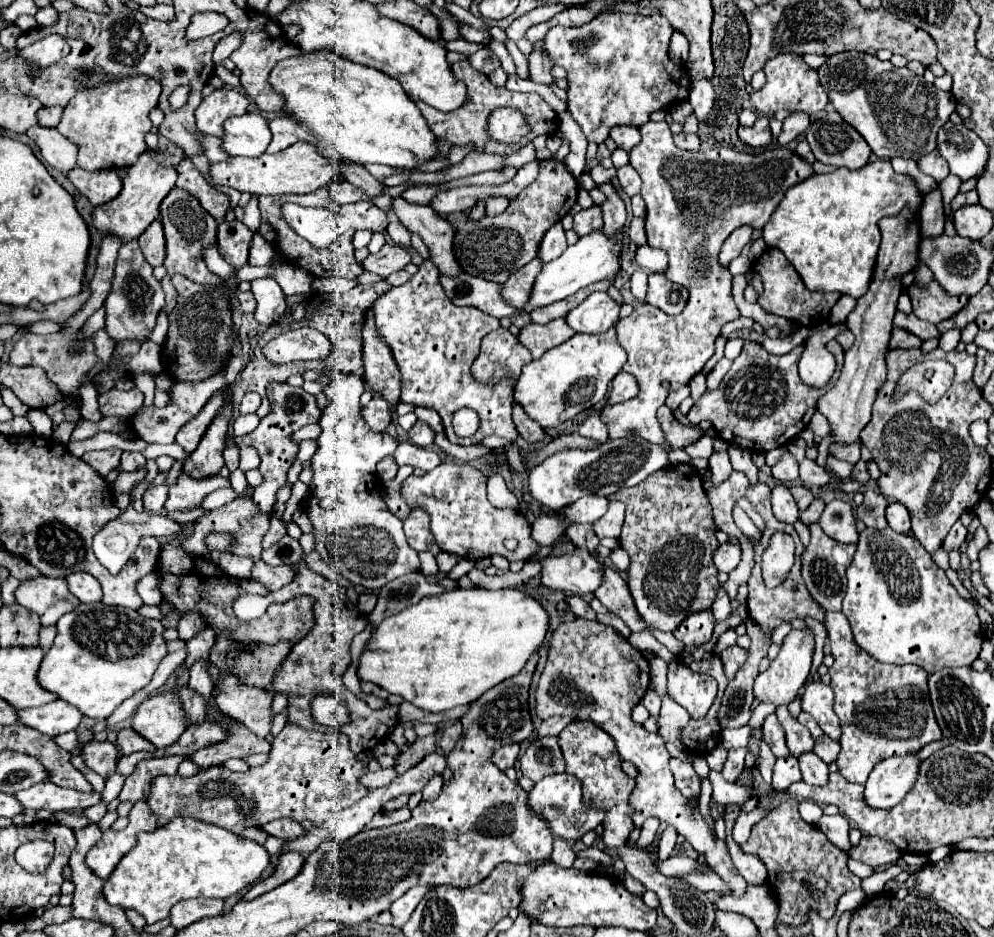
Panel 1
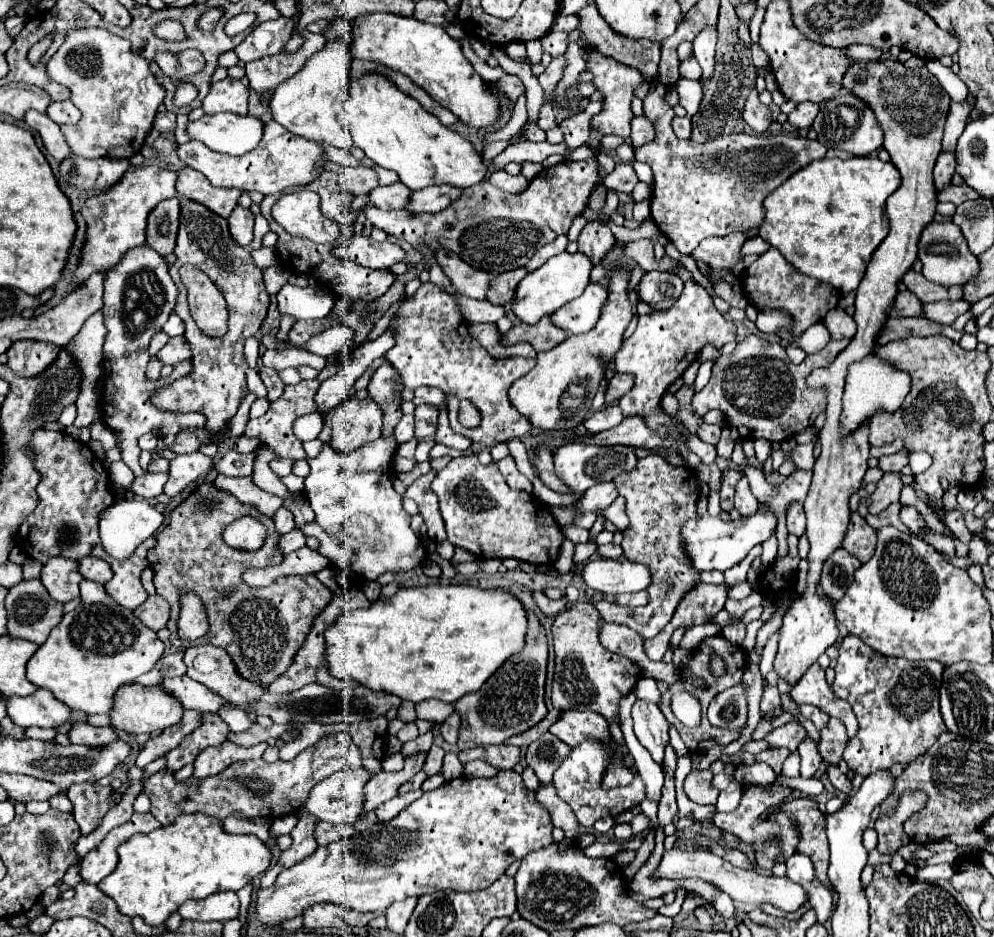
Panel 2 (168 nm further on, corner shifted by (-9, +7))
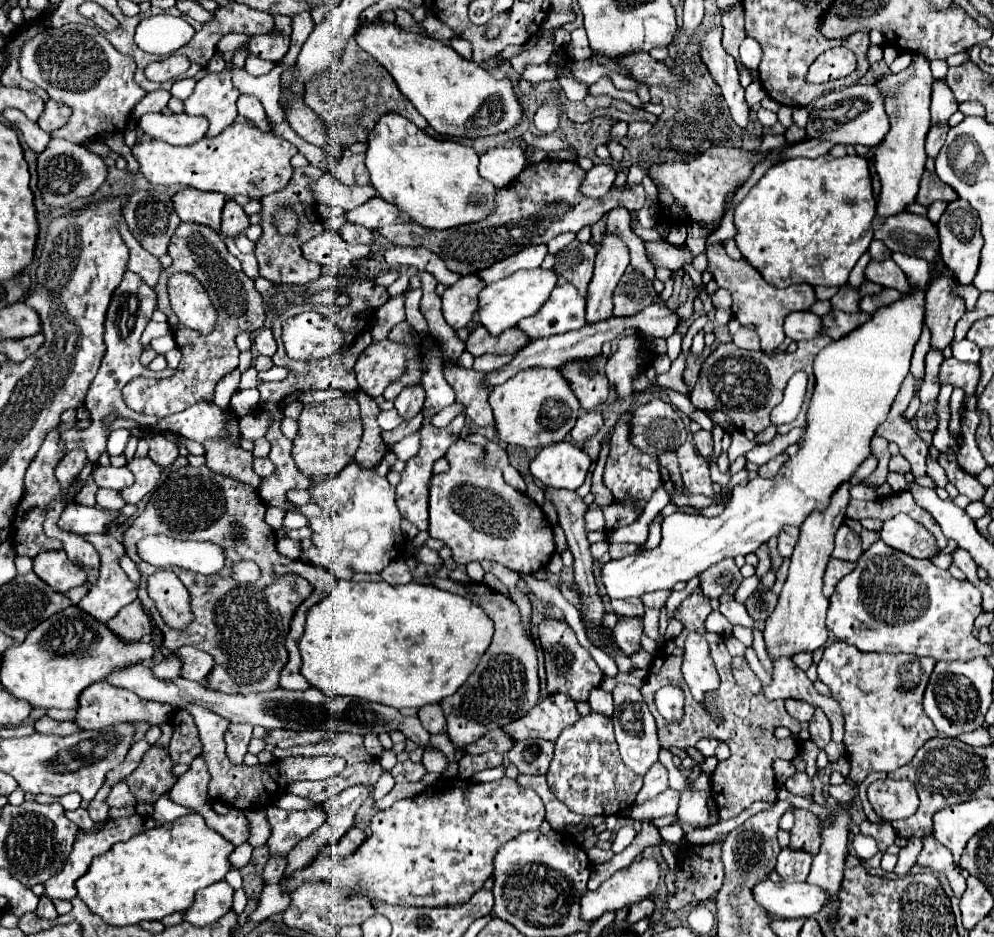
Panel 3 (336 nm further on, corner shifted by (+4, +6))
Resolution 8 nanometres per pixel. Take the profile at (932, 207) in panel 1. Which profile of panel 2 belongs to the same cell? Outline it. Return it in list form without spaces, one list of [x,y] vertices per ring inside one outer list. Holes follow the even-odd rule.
[[[941,151],[935,163],[935,187],[943,189],[947,183],[951,183],[953,173],[955,173],[955,153]]]

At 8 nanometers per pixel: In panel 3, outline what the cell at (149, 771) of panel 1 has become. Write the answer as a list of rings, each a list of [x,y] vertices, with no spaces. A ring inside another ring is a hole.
[[[176,710],[170,718],[174,728],[174,738],[170,740],[170,758],[174,764],[190,764],[200,752],[202,742],[194,718],[186,710]]]

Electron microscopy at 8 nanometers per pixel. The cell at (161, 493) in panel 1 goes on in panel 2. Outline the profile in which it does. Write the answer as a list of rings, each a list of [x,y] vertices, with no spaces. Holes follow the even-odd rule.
[[[145,473],[145,475],[133,479],[129,491],[133,495],[145,497],[145,499],[153,499],[153,497],[163,493],[163,483],[165,481],[167,481],[165,473]]]

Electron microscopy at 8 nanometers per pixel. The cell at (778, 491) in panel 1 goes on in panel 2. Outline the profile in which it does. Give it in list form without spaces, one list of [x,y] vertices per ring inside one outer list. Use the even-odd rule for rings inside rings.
[[[791,503],[787,509],[787,529],[789,533],[801,537],[805,533],[805,511],[801,503]]]

